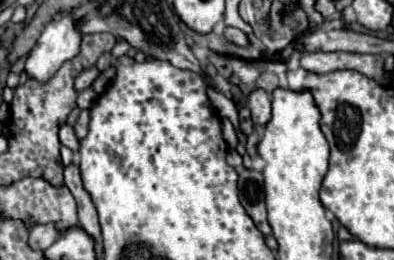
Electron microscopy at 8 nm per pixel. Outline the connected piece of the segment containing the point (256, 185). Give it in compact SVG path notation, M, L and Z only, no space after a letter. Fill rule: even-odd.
M240 169L240 179L238 179L238 197L246 213L252 217L256 227L264 233L270 235L272 229L266 221L266 207L264 207L264 181L262 173L252 171L252 169Z

